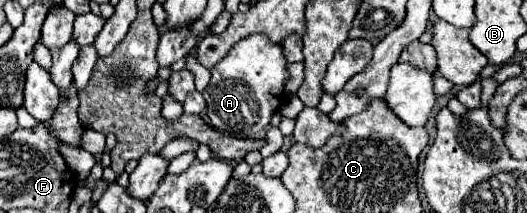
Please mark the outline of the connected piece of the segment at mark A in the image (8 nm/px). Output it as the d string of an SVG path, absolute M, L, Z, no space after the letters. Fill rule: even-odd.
M261 35L241 39L229 55L211 71L211 81L203 91L207 101L207 117L211 127L233 137L261 137L269 125L273 111L279 109L283 83L287 77L281 45L273 45Z

